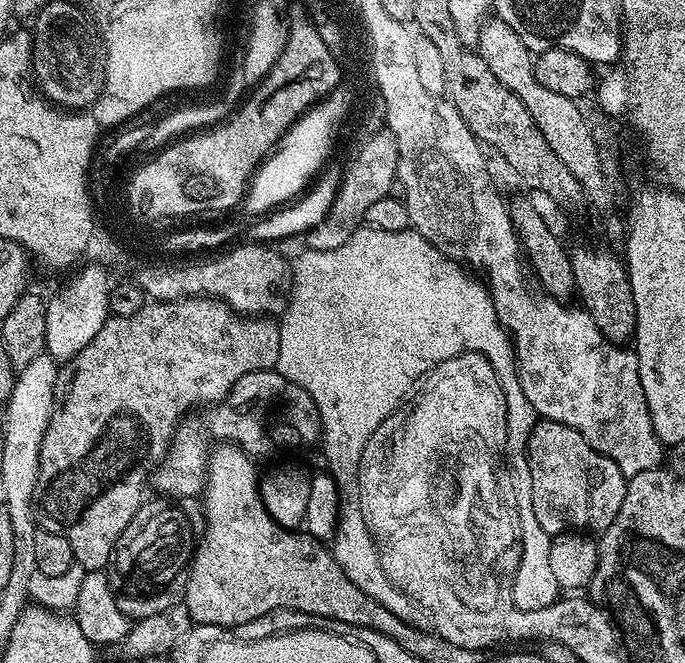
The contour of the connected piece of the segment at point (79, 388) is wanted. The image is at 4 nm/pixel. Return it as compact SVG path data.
M185 298L171 302L148 302L138 314L130 314L130 318L109 315L107 322L94 334L94 342L86 346L71 362L65 363L59 369L56 382L56 400L49 428L42 438L40 473L37 476L35 495L35 520L45 532L53 532L66 542L70 542L72 559L89 572L98 572L109 567L112 559L112 549L115 548L118 538L132 525L132 521L141 515L140 507L144 504L144 491L150 488L150 477L158 465L169 453L172 447L172 438L176 429L189 414L191 408L199 404L213 406L227 398L228 392L244 374L254 371L275 369L278 362L278 346L280 345L280 326L272 318L253 318L241 316L232 311L223 300L194 300Z

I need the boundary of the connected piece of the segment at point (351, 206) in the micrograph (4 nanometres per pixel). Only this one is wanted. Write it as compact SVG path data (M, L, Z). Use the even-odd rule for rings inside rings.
M379 130L357 151L360 158L352 162L352 169L347 176L340 178L340 189L336 191L330 210L326 210L322 222L308 229L307 250L334 250L337 246L343 246L350 239L350 234L354 234L364 224L366 210L370 210L370 205L393 191L397 183L396 167L400 157L394 134L387 130Z

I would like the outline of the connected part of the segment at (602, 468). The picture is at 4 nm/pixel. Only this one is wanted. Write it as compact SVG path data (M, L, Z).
M537 419L528 442L528 465L534 494L534 514L550 537L562 532L583 530L588 534L605 532L618 518L628 481L606 454L594 450L578 430L562 422Z

